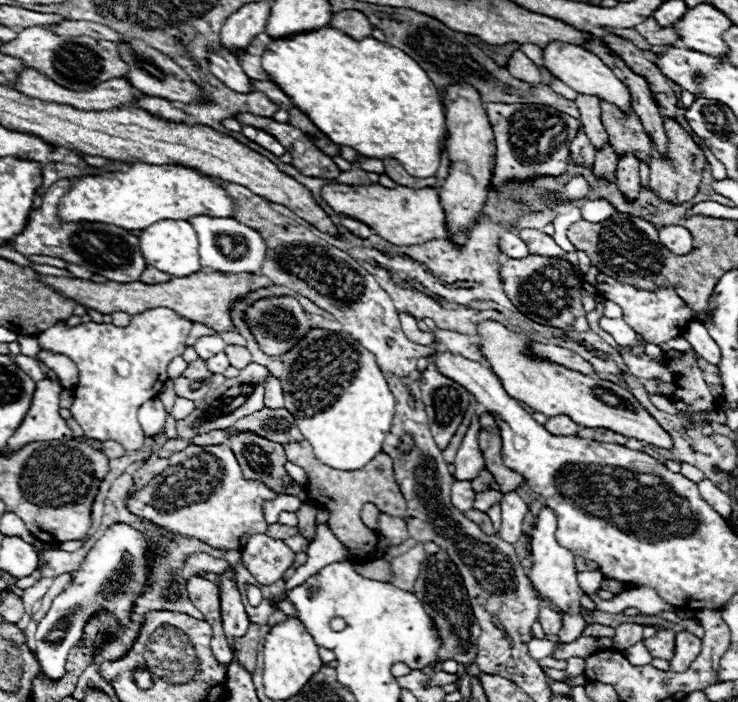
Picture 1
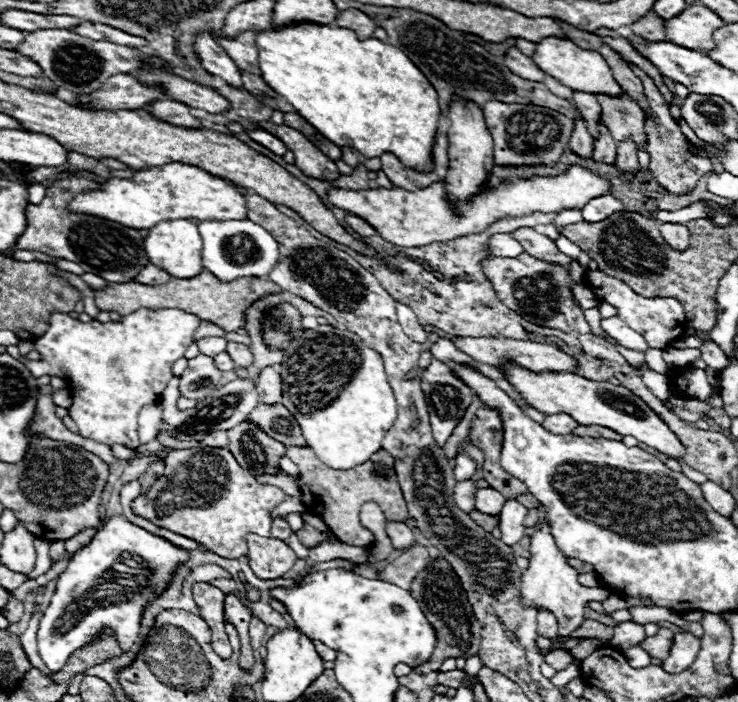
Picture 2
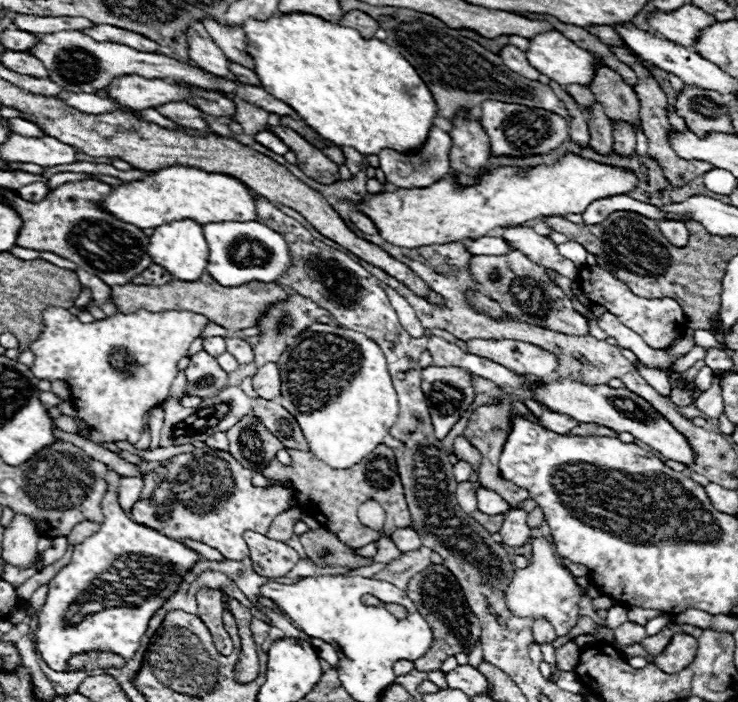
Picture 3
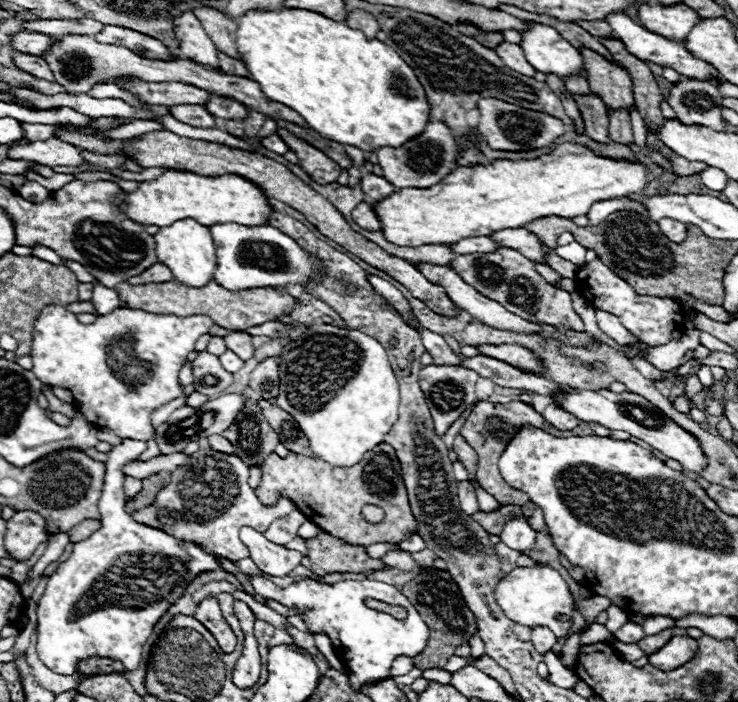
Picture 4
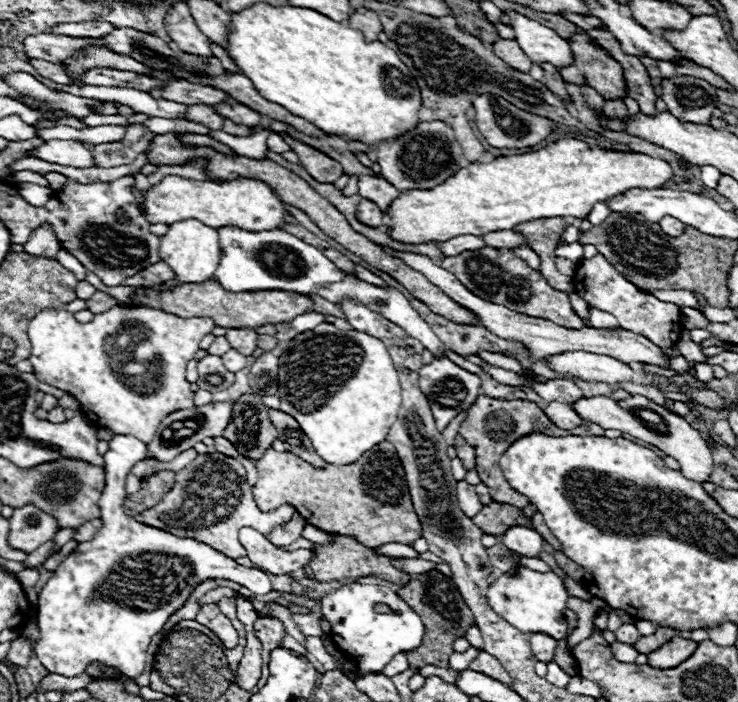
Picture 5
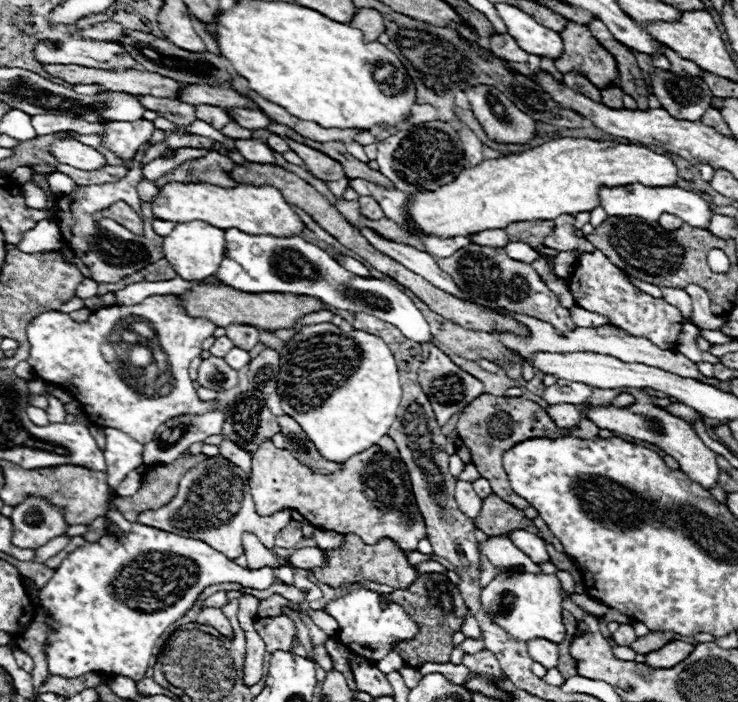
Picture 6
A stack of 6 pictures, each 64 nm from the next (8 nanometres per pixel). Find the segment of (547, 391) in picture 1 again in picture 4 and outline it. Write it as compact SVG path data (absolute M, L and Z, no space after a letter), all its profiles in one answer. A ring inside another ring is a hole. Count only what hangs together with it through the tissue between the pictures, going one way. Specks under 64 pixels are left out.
M600 390L600 392L566 392L558 396L558 404L562 404L570 414L578 416L582 422L596 422L606 426L608 430L624 430L630 436L636 436L644 442L648 442L652 448L660 450L664 456L674 458L682 464L682 472L690 476L698 476L706 468L706 454L698 442L698 438L690 432L686 432L682 426L678 426L674 420L670 420L660 408L650 404L646 398L624 392L624 394L614 394L610 390Z

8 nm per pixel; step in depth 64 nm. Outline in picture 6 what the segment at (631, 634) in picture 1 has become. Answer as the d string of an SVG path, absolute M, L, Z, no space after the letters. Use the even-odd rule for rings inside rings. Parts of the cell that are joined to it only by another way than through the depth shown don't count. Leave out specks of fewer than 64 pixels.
M620 624L620 628L612 634L612 638L618 646L630 646L638 636L634 634L634 628L630 624Z

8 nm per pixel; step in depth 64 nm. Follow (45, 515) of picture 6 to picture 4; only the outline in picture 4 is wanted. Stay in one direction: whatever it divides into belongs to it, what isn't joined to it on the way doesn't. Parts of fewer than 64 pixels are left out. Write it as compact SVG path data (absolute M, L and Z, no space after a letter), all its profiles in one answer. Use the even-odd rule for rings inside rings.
M20 510L8 520L4 546L16 560L26 560L34 554L40 542L48 542L46 518L34 510Z

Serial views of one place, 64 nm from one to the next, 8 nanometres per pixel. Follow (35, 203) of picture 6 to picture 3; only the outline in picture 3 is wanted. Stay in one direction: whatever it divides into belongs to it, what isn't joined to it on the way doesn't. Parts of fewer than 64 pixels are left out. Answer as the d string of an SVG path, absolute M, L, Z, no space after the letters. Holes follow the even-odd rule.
M32 182L32 184L24 186L24 188L20 188L18 194L20 196L28 196L28 198L40 198L40 200L44 200L46 194L48 194L48 188L46 188L44 182Z

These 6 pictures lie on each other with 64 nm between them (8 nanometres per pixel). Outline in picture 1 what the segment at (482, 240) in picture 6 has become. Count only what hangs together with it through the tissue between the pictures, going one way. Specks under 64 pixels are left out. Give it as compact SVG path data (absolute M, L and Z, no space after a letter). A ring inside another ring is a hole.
M522 228L518 232L518 236L522 240L526 240L528 252L536 254L536 256L552 256L552 258L564 258L564 250L554 242L552 236L534 230L534 228Z

